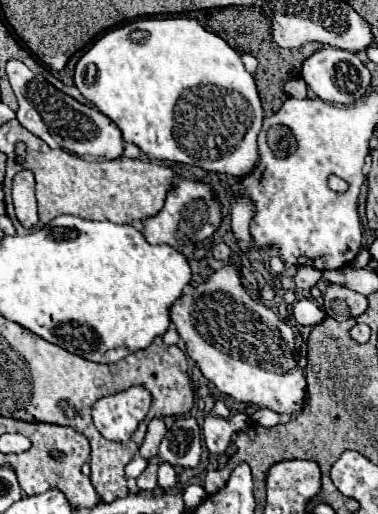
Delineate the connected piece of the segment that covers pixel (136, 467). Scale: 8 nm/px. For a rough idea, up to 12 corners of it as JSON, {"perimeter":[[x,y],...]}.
{"perimeter":[[139,454],[127,464],[127,478],[137,478],[149,464]]}

